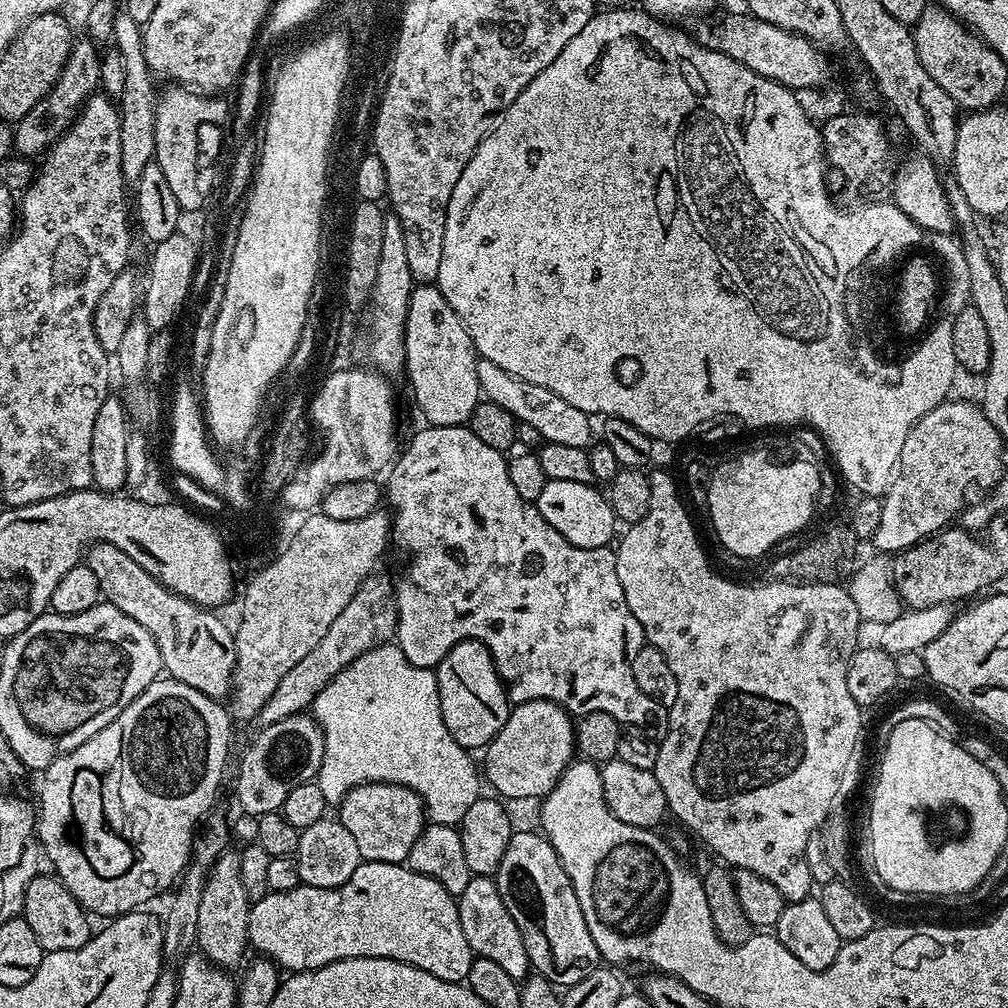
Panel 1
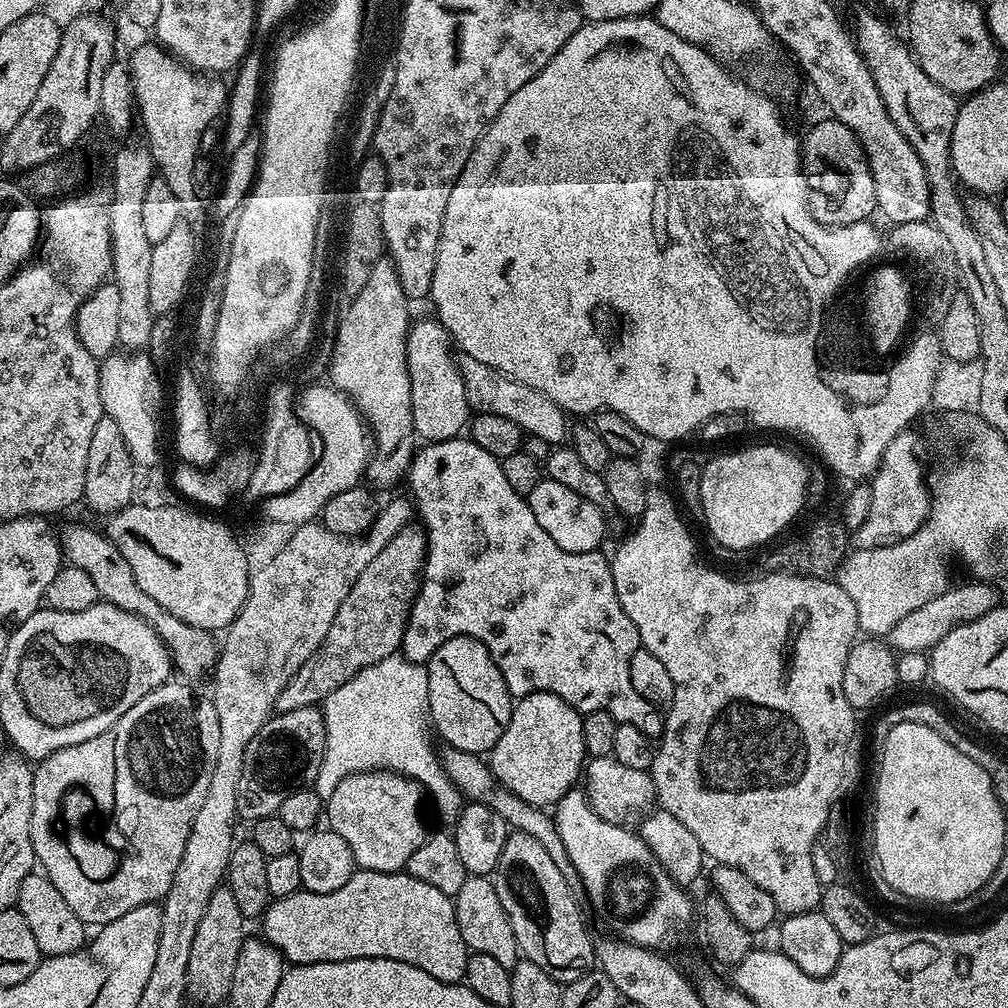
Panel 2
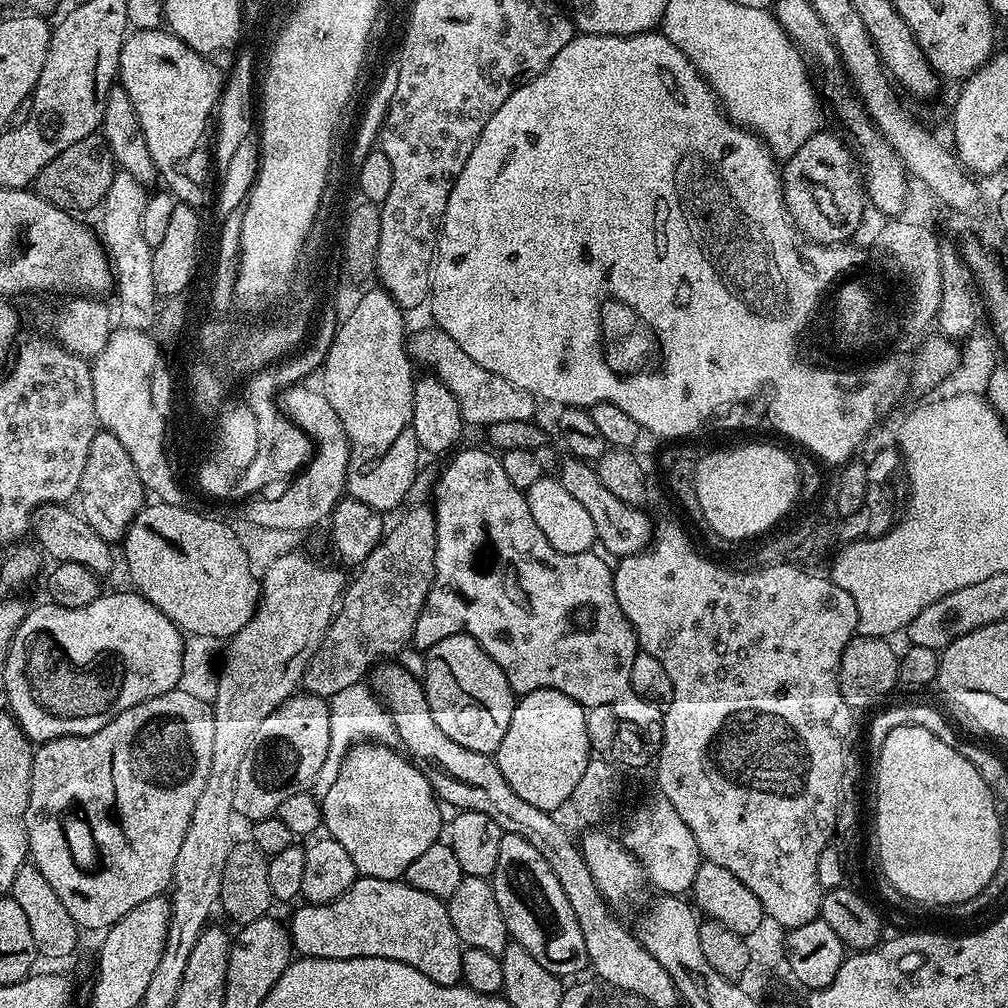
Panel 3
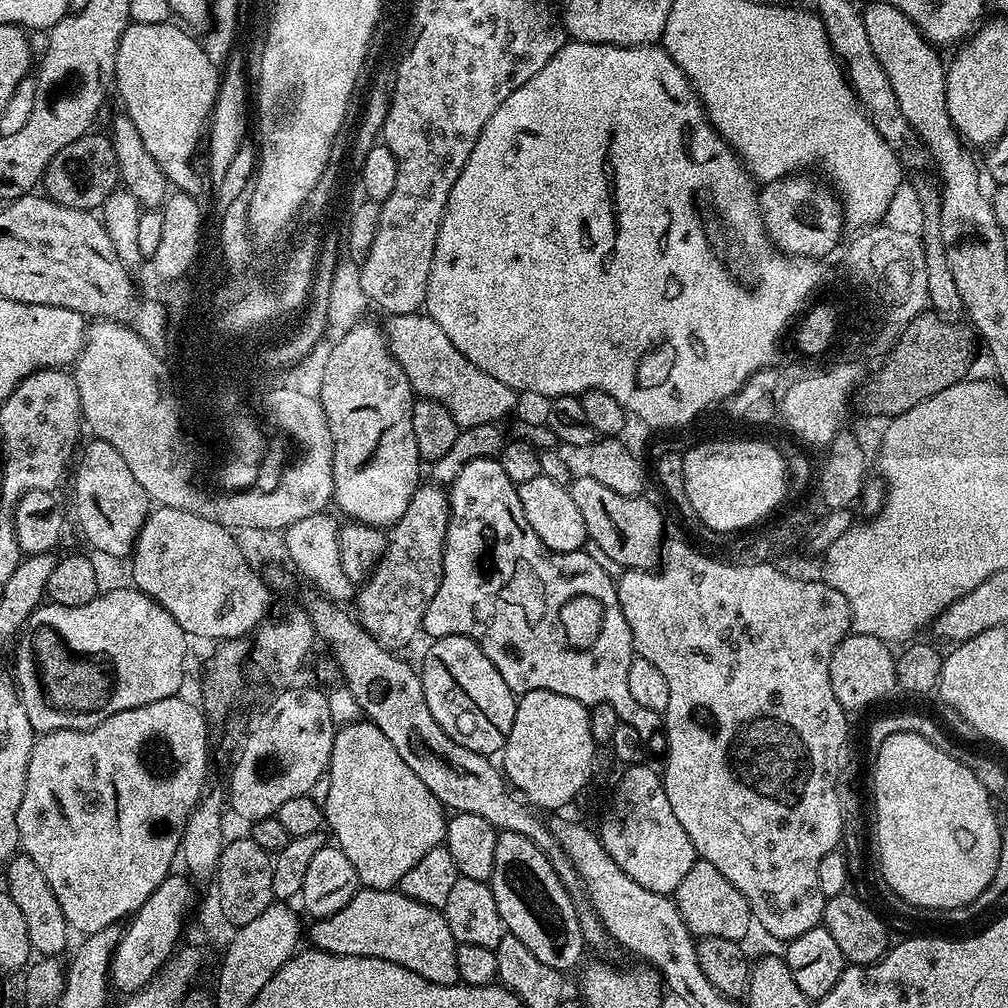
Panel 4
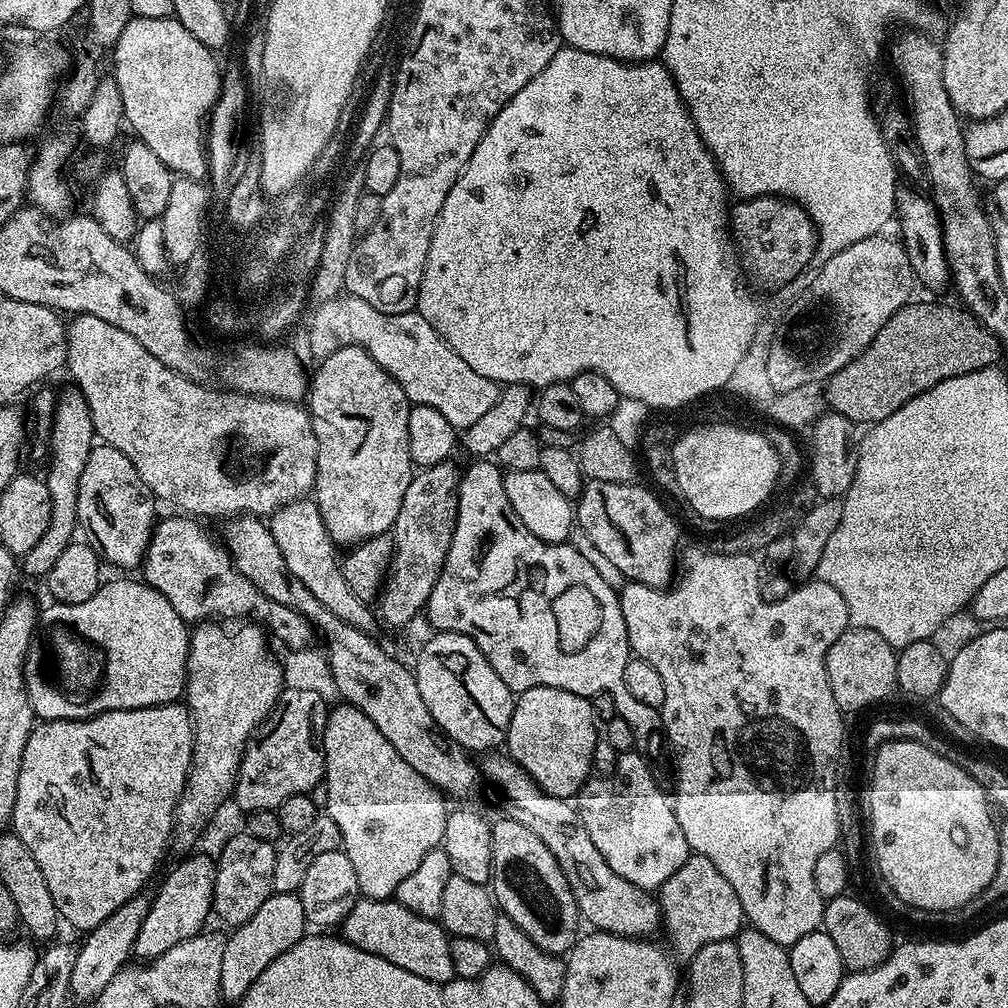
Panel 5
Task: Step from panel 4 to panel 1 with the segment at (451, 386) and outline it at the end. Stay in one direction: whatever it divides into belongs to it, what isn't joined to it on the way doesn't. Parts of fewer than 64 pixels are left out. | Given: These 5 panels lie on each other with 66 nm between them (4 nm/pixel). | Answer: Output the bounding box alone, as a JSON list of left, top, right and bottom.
[476,360,593,449]

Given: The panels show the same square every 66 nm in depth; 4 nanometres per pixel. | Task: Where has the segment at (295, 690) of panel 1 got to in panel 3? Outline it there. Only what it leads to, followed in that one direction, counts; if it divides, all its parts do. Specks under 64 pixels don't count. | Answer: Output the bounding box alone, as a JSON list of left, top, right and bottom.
[302,507,436,698]

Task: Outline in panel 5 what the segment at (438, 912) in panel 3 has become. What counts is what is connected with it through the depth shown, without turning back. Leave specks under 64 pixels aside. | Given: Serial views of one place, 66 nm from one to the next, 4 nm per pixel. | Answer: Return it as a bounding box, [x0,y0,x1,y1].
[342,898,454,984]

